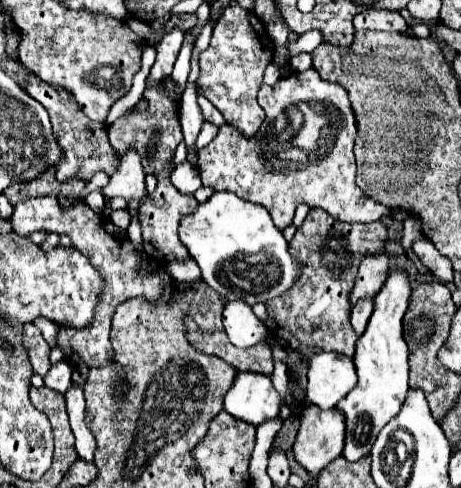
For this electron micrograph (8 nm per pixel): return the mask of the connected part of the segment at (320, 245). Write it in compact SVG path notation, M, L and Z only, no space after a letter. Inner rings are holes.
M311 210L301 226L297 228L293 240L289 242L289 254L301 262L301 274L295 280L295 284L279 298L265 302L267 314L269 314L269 328L273 334L281 340L285 340L293 350L299 350L303 354L317 354L317 352L337 352L343 356L353 356L353 348L357 342L357 334L351 328L349 314L351 314L351 302L349 294L353 288L353 280L357 276L359 262L371 254L379 252L385 248L385 226L381 222L371 222L371 224L347 224L339 220L331 220L327 212L323 210Z

